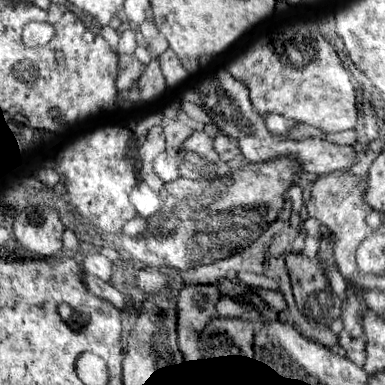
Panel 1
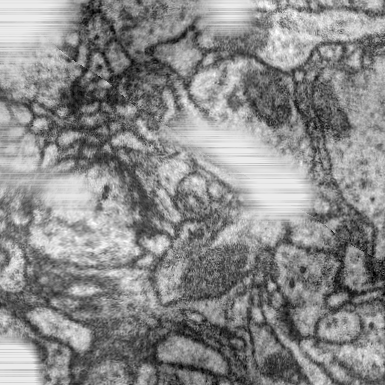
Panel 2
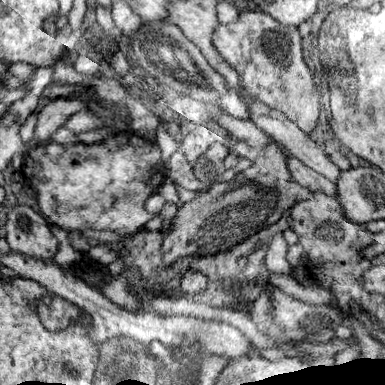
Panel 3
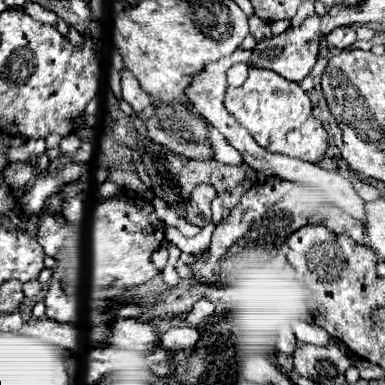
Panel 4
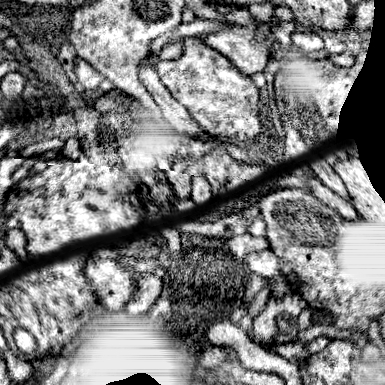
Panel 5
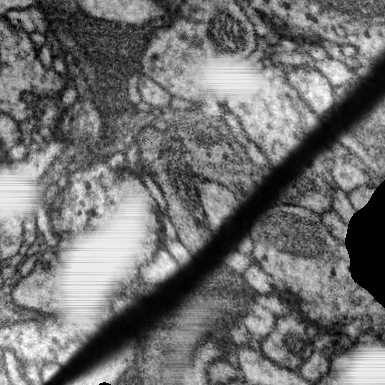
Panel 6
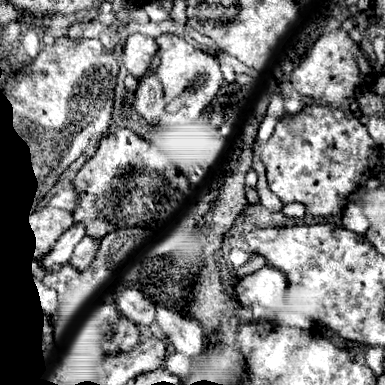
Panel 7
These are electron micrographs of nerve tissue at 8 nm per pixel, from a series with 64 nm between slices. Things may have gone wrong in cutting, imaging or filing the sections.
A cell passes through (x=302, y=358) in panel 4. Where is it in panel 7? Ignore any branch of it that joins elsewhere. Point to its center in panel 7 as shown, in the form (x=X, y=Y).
(x=112, y=334)

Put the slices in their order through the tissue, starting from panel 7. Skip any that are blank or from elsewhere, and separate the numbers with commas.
7, 6, 5, 4, 3, 2, 1

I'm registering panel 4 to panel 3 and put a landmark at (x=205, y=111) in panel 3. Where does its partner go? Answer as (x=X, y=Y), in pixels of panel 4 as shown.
(x=211, y=174)

